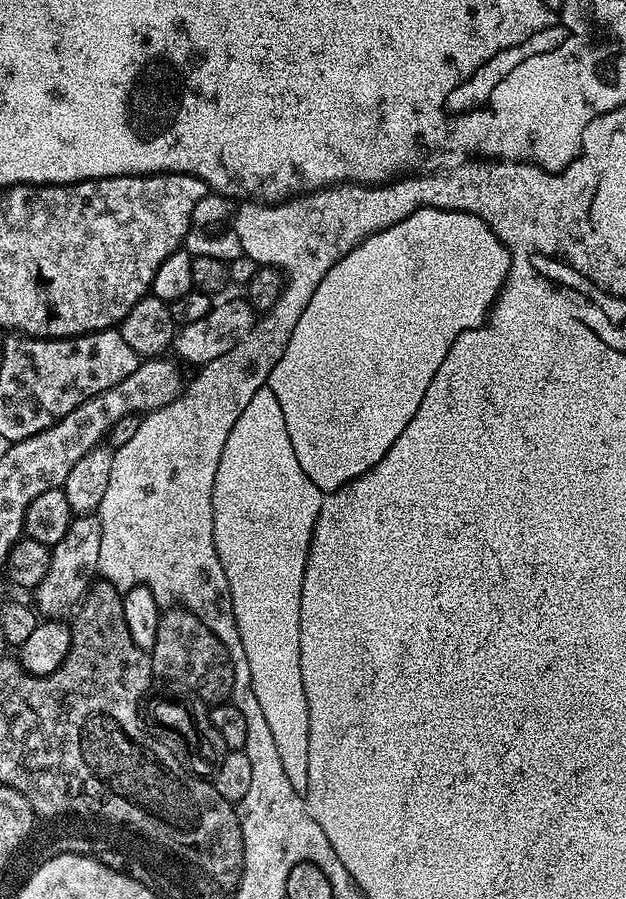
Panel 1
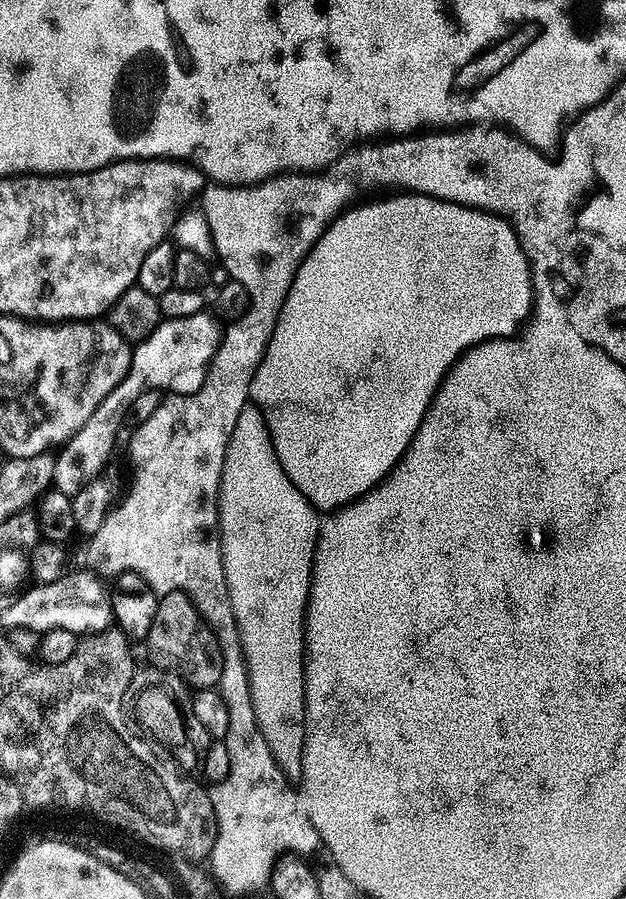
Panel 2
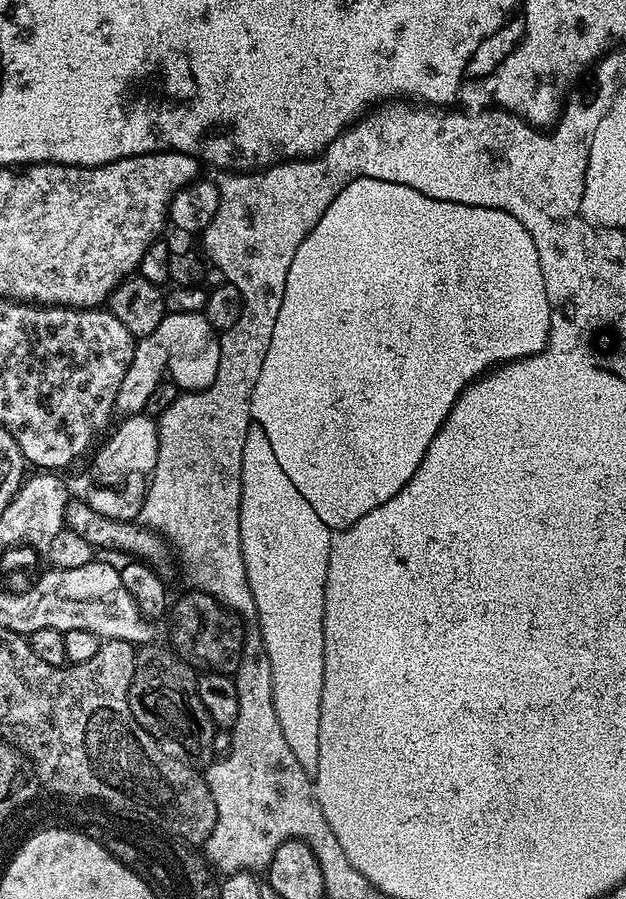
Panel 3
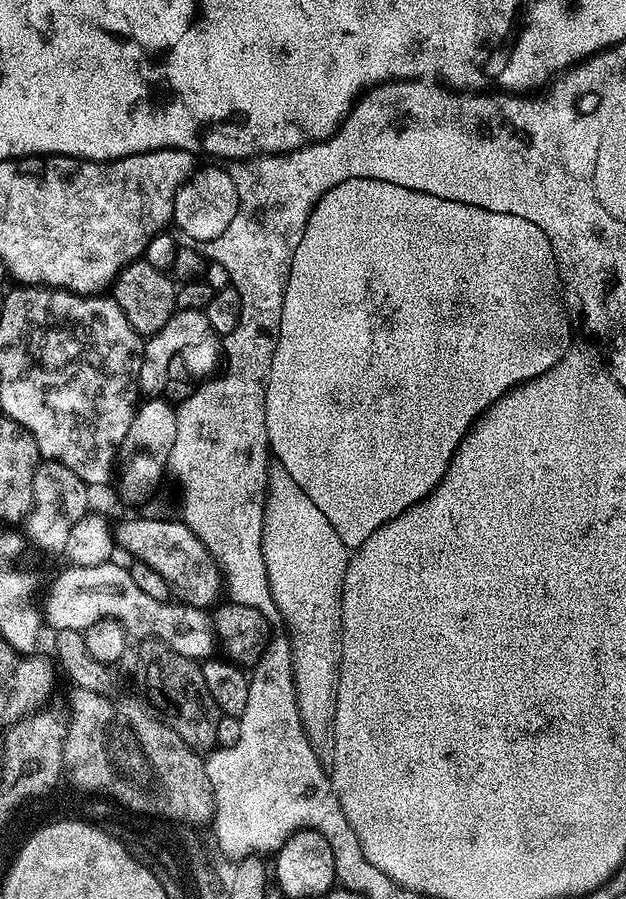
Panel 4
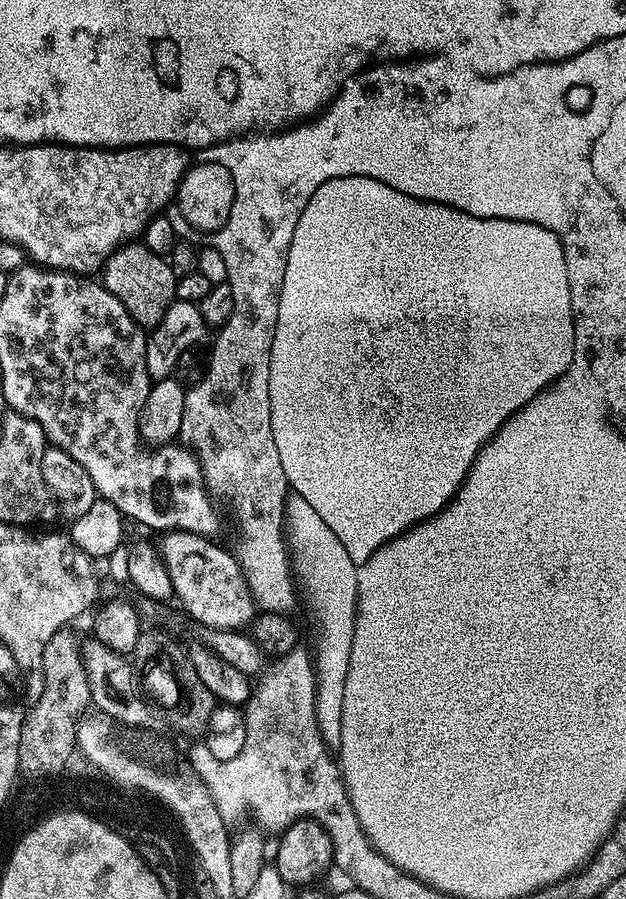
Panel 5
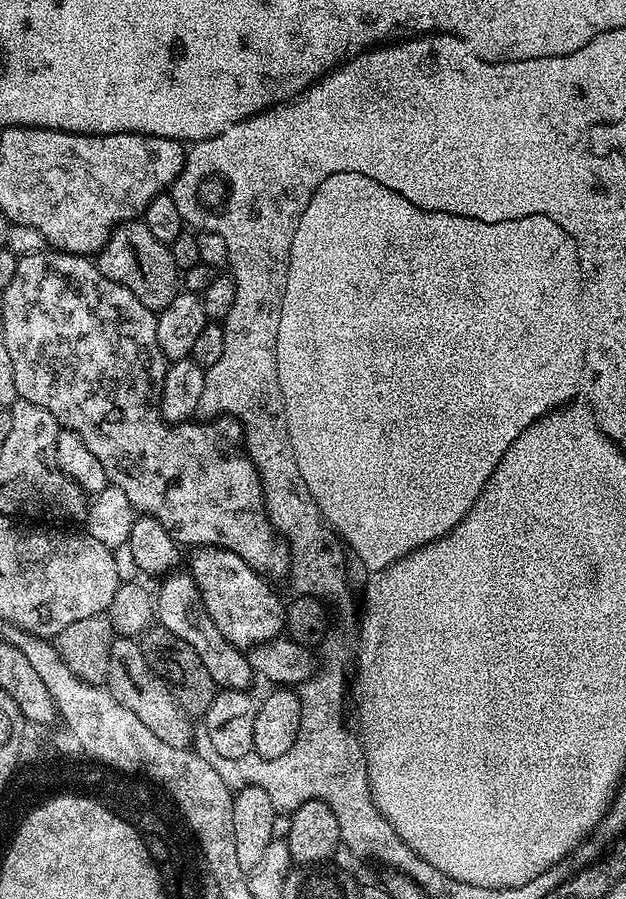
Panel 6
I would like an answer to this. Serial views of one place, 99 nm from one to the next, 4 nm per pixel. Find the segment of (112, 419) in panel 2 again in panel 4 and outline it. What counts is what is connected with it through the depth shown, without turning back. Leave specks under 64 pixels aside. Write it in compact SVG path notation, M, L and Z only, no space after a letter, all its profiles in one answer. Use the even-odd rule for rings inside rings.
M177 310L166 322L166 326L162 326L162 330L158 330L153 336L147 337L143 341L142 359L139 361L134 380L137 385L140 383L145 397L152 398L163 393L160 391L168 384L168 371L171 370L172 363L175 362L179 352L185 370L192 376L208 378L221 367L222 340L216 335L216 331L212 329L203 312Z

